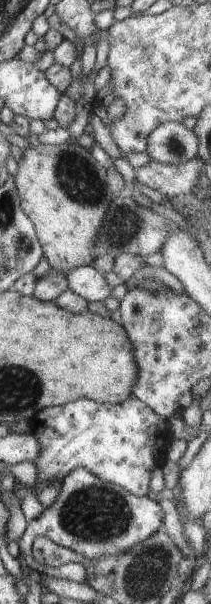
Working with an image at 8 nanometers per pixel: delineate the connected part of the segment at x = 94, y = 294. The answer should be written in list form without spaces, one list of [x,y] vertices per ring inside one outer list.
[[[81,266],[66,275],[68,288],[75,291],[86,302],[104,302],[113,290],[106,281],[106,275],[92,266]]]

